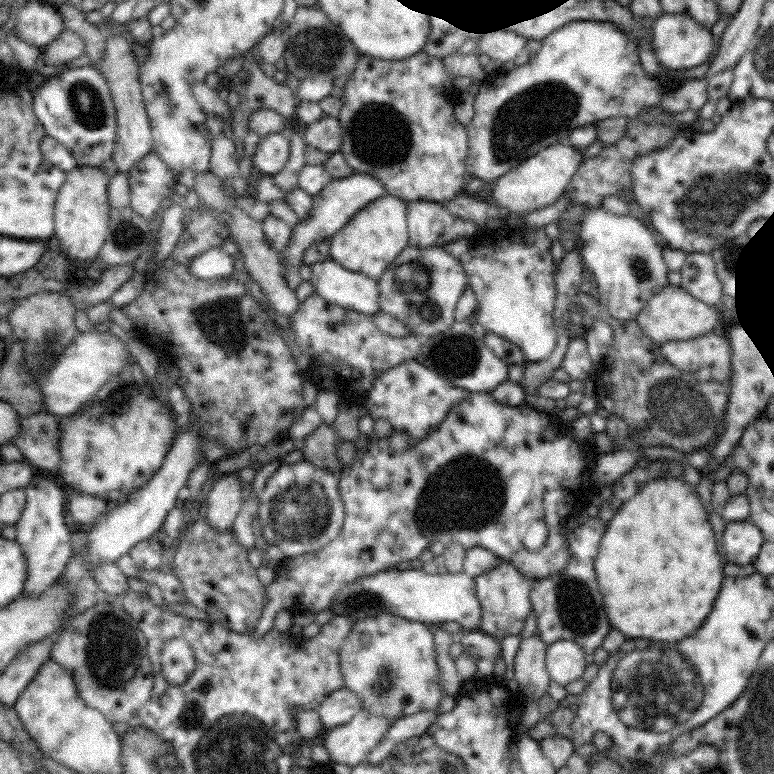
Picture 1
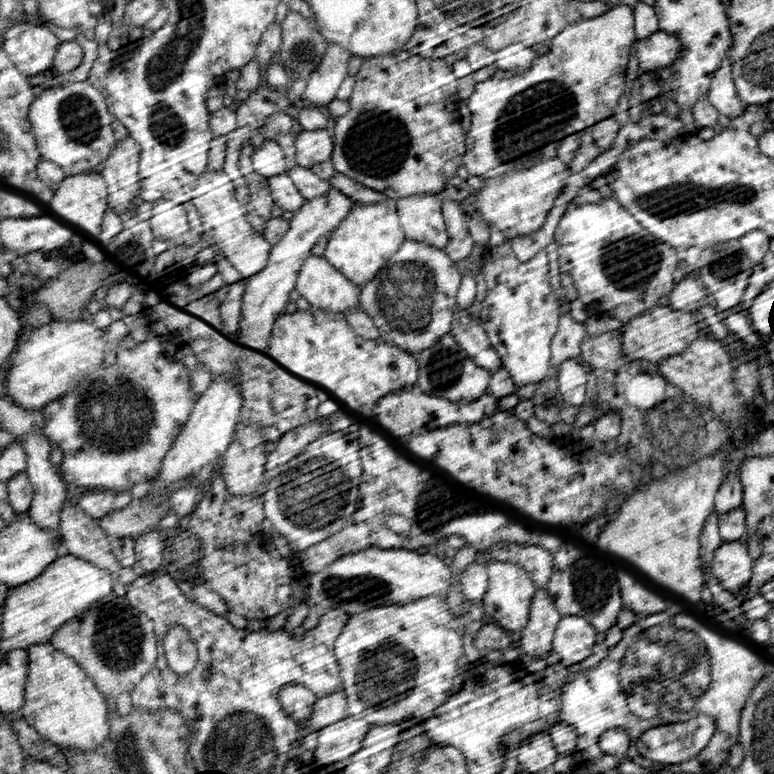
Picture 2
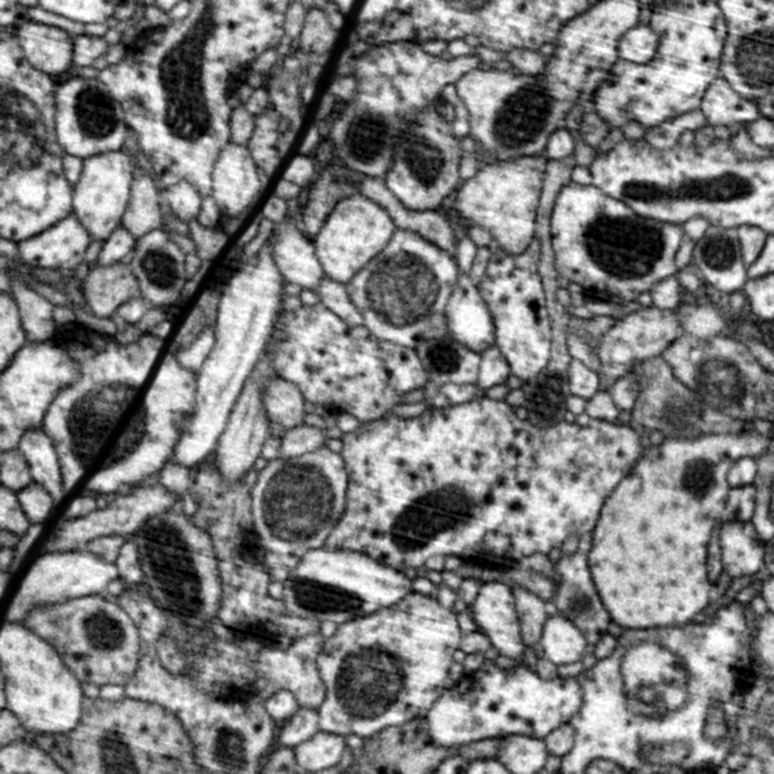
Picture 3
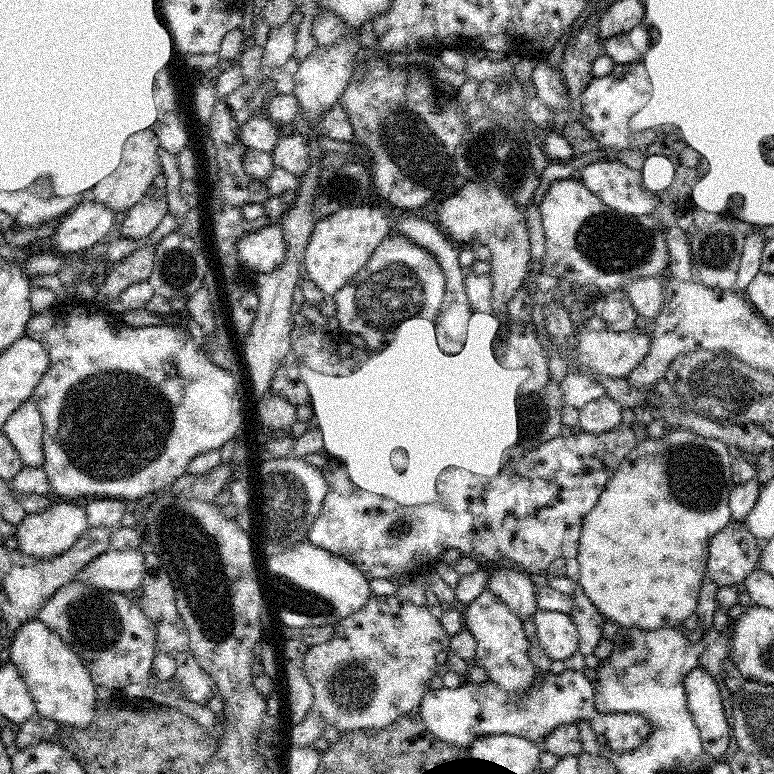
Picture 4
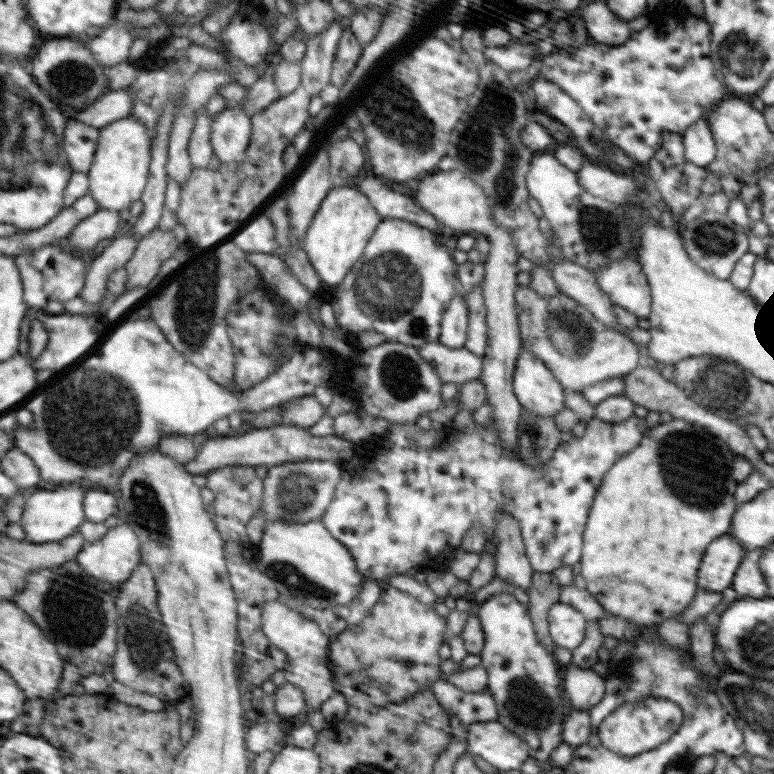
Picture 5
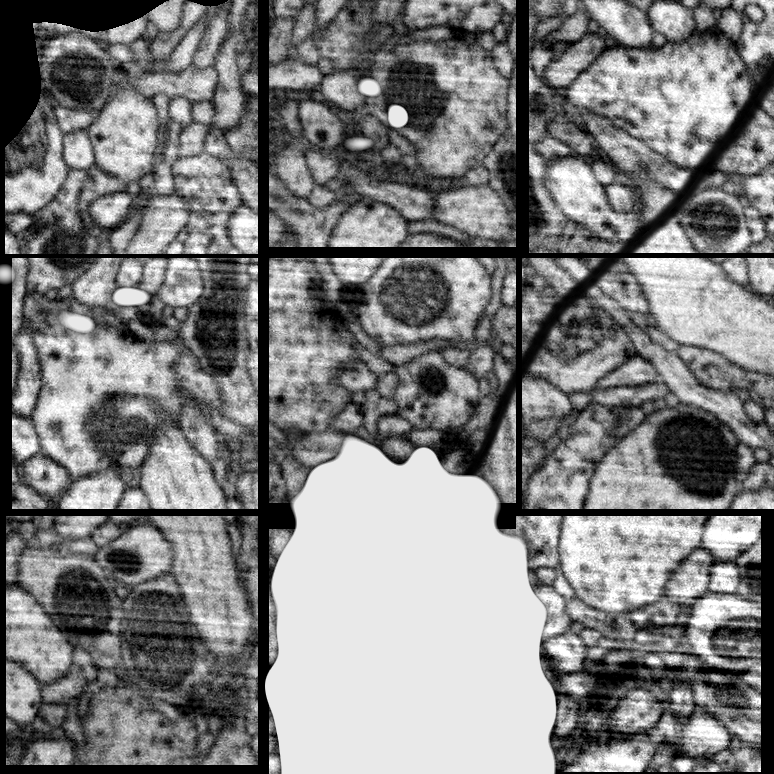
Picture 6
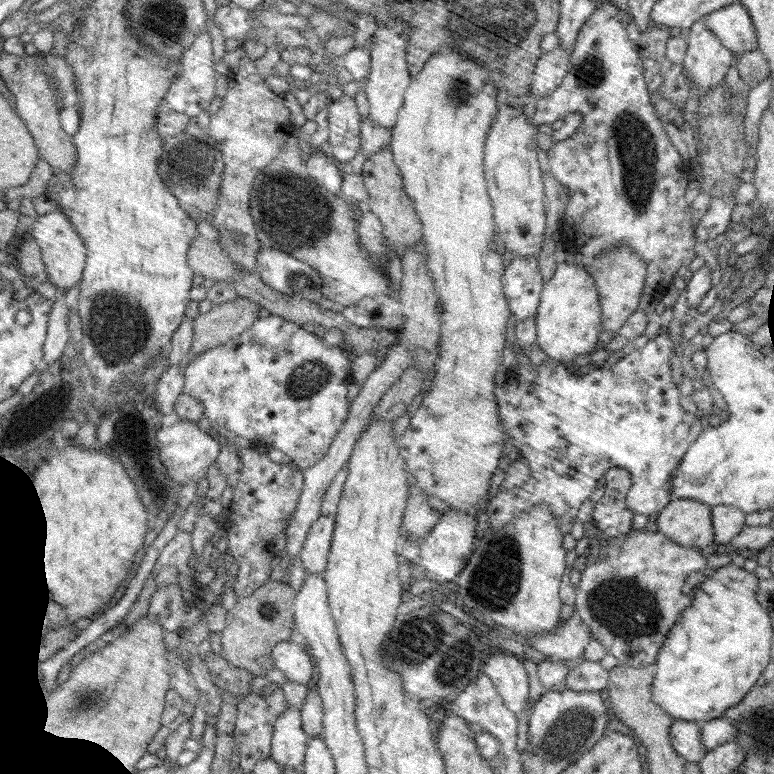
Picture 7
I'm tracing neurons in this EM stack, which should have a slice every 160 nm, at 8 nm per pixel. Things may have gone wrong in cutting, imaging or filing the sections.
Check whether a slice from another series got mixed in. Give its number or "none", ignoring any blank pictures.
7

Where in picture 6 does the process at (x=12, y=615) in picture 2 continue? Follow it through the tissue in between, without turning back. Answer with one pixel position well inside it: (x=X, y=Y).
(x=144, y=553)

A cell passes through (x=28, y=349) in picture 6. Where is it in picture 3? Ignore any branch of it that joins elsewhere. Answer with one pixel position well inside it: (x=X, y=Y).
(x=37, y=446)

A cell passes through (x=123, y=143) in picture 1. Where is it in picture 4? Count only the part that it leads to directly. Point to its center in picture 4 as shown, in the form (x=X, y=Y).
(x=143, y=219)

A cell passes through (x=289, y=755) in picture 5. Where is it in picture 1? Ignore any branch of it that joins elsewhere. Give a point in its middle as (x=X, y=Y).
(x=351, y=744)

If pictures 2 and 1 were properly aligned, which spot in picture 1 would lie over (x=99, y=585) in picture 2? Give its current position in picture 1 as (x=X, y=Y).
(x=94, y=593)

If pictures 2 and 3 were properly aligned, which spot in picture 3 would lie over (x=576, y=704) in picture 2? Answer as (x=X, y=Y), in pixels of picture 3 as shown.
(x=567, y=713)

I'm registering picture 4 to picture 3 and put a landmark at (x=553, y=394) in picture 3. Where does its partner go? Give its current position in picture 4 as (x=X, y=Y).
(x=547, y=399)

